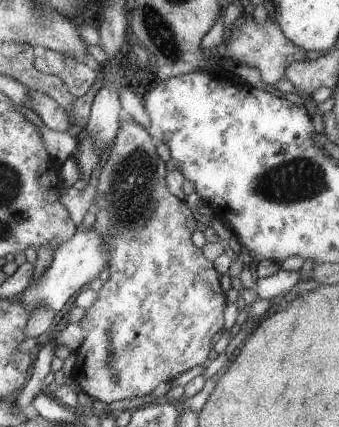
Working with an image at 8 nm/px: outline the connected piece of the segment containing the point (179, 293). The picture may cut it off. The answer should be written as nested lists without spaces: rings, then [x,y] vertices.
[[[134,120],[120,121],[116,137],[113,139],[106,159],[102,162],[102,169],[99,173],[99,182],[97,183],[97,196],[91,211],[96,215],[94,228],[96,228],[101,236],[105,239],[109,252],[111,253],[111,263],[108,271],[110,272],[109,280],[104,284],[103,288],[97,293],[94,305],[91,305],[86,310],[86,316],[80,323],[87,331],[84,341],[80,347],[75,351],[73,359],[67,368],[69,374],[74,381],[78,382],[82,391],[86,395],[90,395],[96,401],[105,401],[112,403],[112,401],[120,401],[122,399],[132,399],[133,397],[142,397],[149,395],[164,381],[164,383],[171,383],[174,377],[178,377],[180,373],[192,369],[194,365],[202,365],[206,363],[206,357],[210,355],[210,341],[216,333],[222,331],[224,327],[224,307],[226,307],[226,297],[224,291],[220,289],[220,275],[216,273],[216,269],[200,249],[196,249],[192,245],[192,233],[196,231],[196,221],[192,211],[188,209],[188,205],[184,201],[180,201],[178,197],[174,197],[166,187],[165,175],[169,165],[160,159],[157,154],[158,142],[154,141],[153,137],[146,132],[146,129]]]

